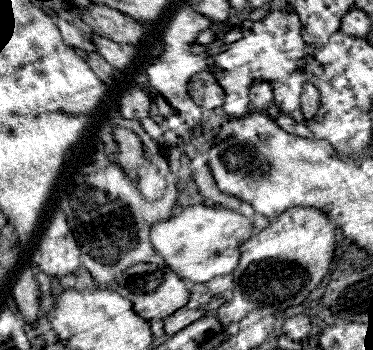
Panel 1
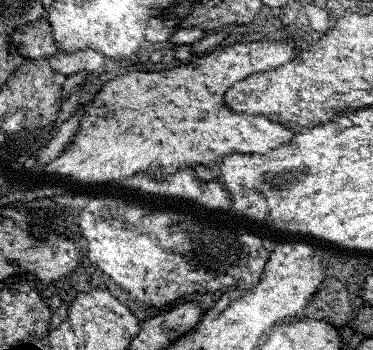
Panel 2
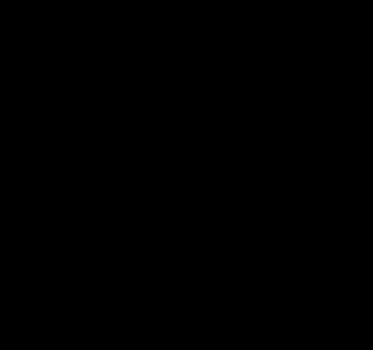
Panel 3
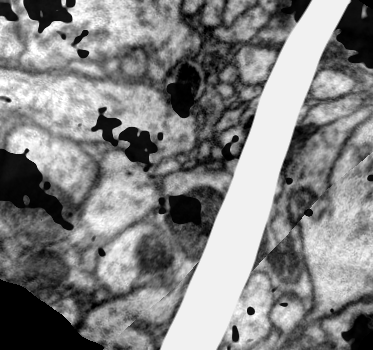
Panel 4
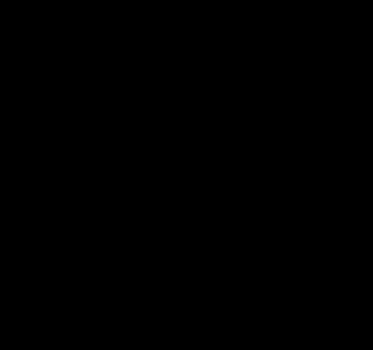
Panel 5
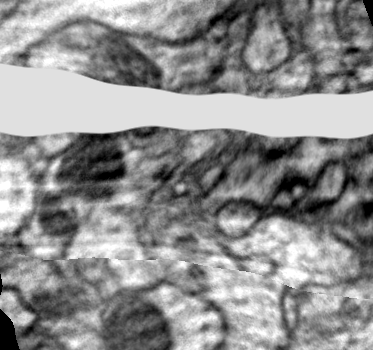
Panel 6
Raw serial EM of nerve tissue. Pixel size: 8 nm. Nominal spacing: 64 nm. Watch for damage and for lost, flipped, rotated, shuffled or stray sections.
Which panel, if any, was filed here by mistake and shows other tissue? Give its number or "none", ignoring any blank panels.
2

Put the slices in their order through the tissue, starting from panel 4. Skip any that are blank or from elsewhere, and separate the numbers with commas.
4, 6, 1

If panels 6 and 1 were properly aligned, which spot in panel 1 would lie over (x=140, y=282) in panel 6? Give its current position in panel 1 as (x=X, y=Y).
(x=234, y=261)

